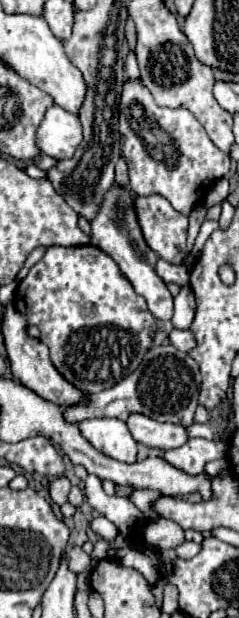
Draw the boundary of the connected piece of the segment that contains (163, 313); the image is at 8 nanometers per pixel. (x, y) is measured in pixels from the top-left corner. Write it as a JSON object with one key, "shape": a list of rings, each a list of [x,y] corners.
{"shape":[[[116,184],[112,186],[112,190],[108,190],[108,194],[104,196],[104,202],[100,206],[100,212],[90,222],[90,226],[92,226],[92,240],[90,240],[90,244],[100,248],[100,250],[104,250],[108,256],[112,256],[116,260],[116,264],[122,270],[122,274],[132,282],[134,290],[140,296],[146,298],[148,310],[156,318],[170,320],[172,312],[174,312],[172,294],[168,292],[166,284],[154,272],[154,264],[158,260],[158,254],[148,248],[148,244],[144,242],[144,238],[140,234],[140,226],[136,222],[134,210],[132,210],[132,198],[134,198],[132,192],[116,186]]]}

